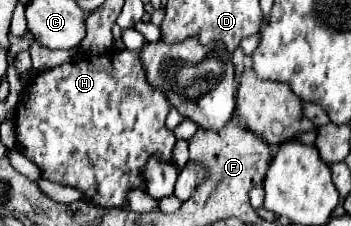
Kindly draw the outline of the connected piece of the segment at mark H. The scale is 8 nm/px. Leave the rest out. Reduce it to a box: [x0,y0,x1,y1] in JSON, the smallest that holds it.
[17,48,177,208]

